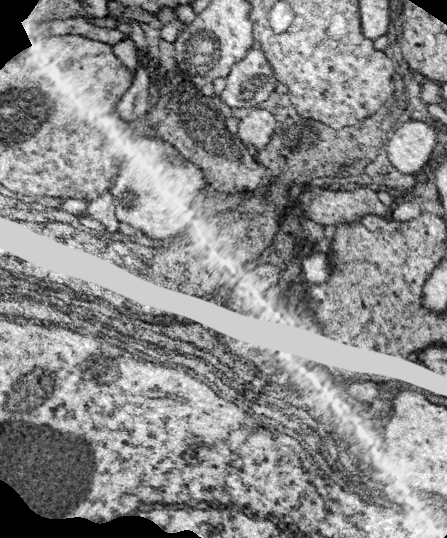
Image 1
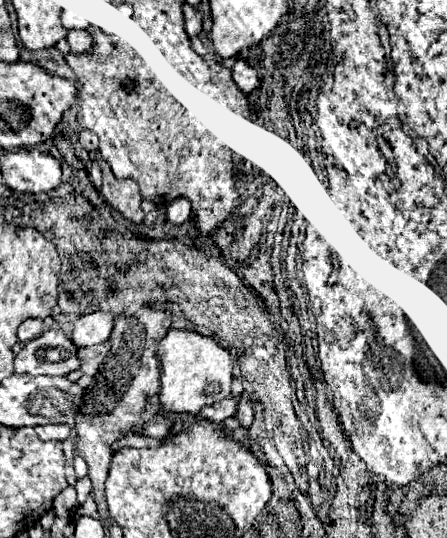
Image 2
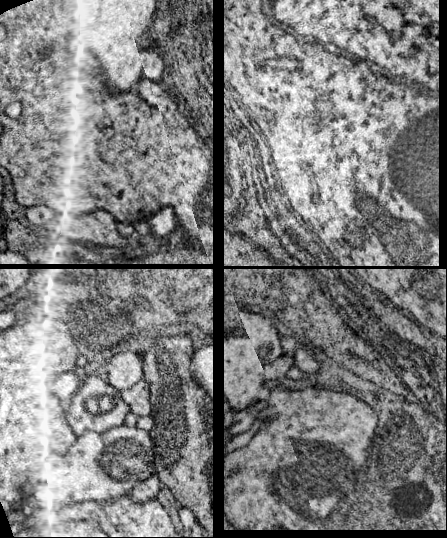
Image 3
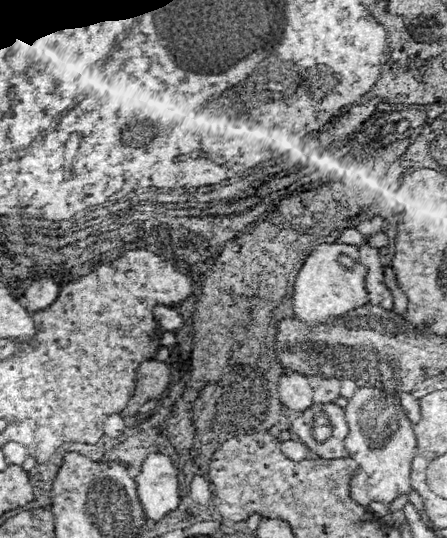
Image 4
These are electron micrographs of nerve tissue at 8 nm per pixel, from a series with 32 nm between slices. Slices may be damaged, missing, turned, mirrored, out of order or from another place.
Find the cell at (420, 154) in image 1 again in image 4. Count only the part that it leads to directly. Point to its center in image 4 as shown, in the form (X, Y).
(158, 481)

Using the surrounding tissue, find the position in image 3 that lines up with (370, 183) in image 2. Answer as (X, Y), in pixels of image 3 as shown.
(295, 108)

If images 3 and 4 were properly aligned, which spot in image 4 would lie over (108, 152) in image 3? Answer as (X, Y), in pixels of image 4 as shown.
(84, 350)

